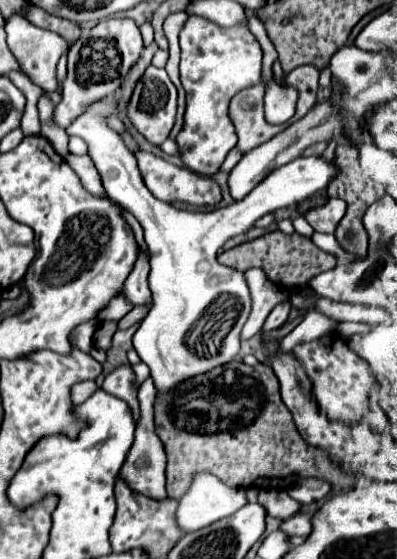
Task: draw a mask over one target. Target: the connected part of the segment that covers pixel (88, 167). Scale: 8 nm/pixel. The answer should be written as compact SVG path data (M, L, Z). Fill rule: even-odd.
M68 154L68 156L66 156L66 162L68 162L68 166L80 176L82 186L84 186L90 194L98 194L98 196L106 194L106 192L104 192L104 186L102 186L102 182L100 182L100 174L98 174L94 162L90 162L90 156L74 156L74 154Z

